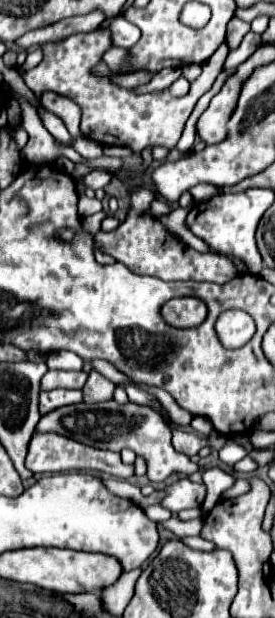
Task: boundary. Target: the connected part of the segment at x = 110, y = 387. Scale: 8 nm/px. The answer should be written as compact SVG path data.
M91 371L85 389L83 389L83 399L85 403L99 403L107 401L113 397L115 383L111 383L107 377L103 377L99 371Z

